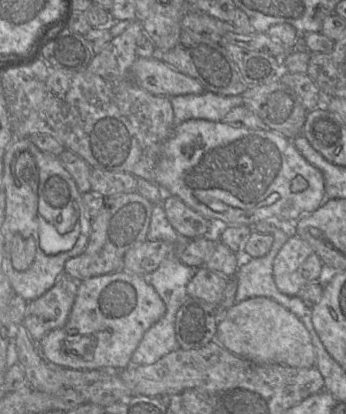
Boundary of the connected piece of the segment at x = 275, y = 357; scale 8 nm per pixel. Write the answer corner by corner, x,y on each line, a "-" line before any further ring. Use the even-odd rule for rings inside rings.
249,298
226,310
218,322
216,341
231,353
257,364
295,368
316,366
316,353
309,331
295,314
271,298

